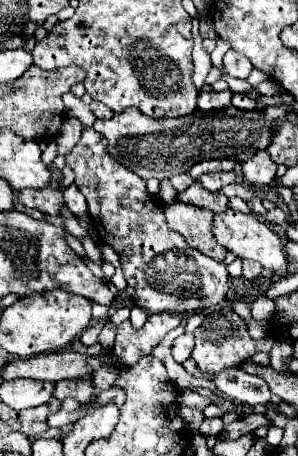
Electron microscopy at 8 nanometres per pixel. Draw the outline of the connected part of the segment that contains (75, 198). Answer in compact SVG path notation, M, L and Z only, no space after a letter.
M74 183L64 191L64 198L66 206L76 217L90 220L86 199Z

